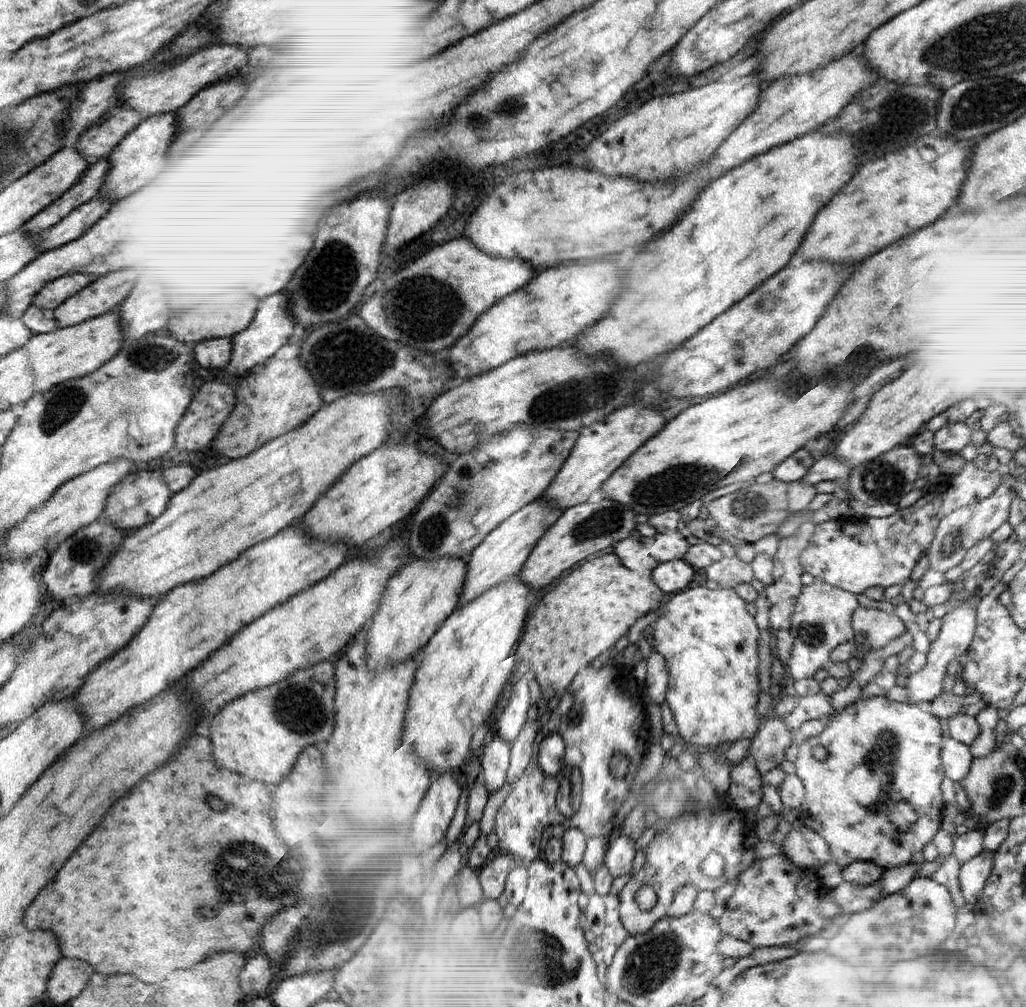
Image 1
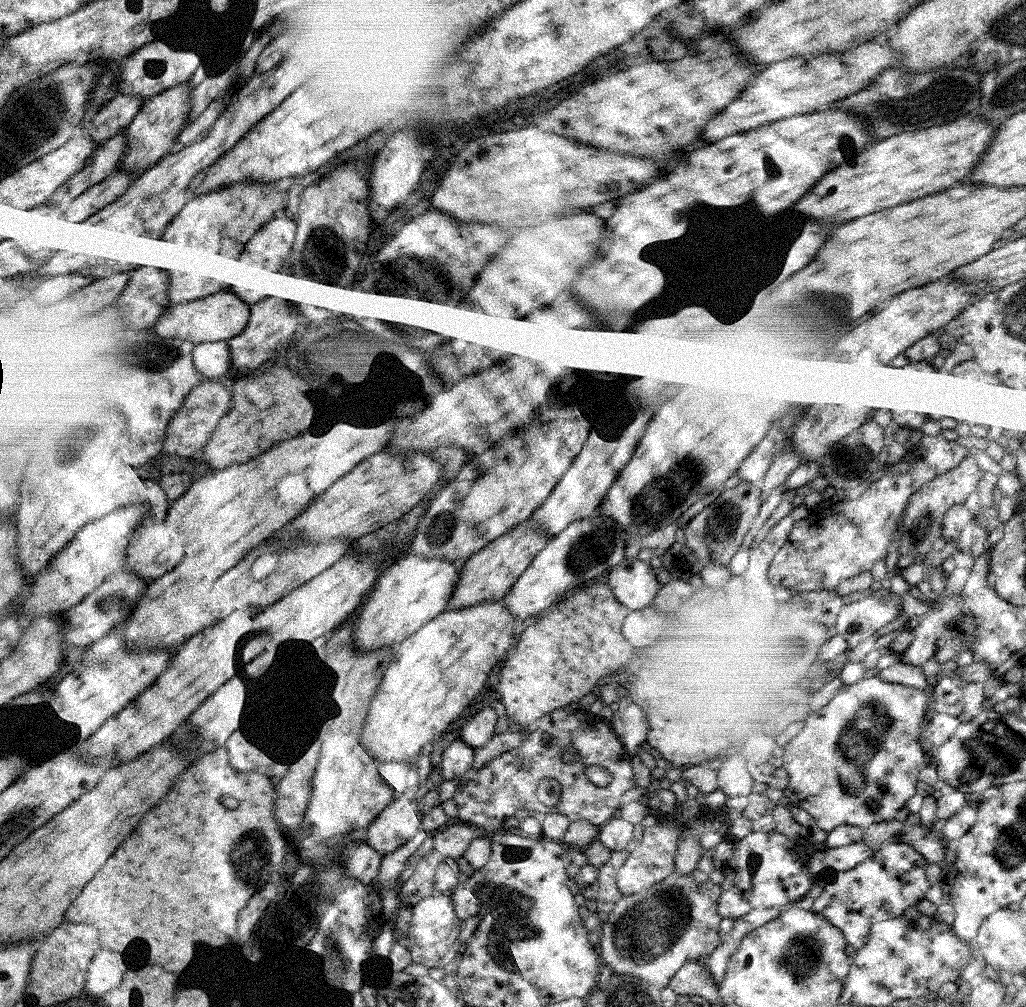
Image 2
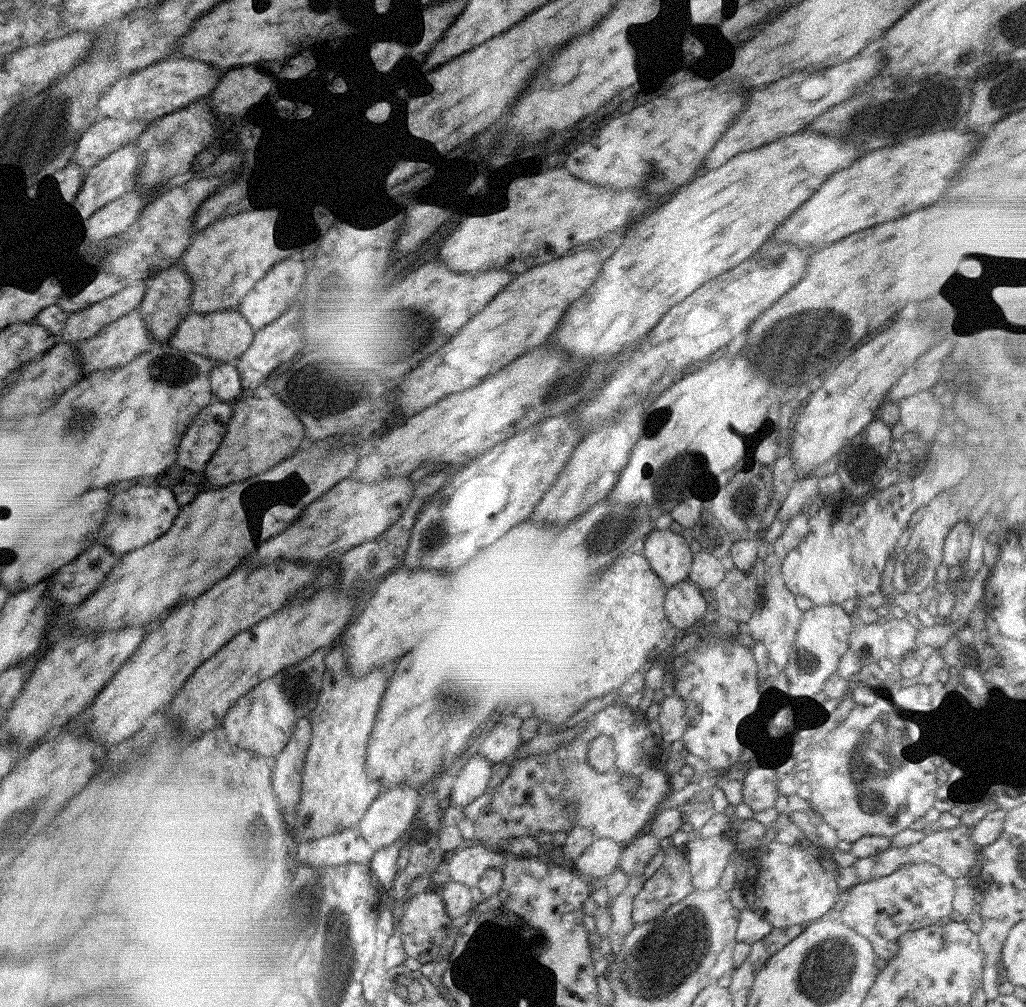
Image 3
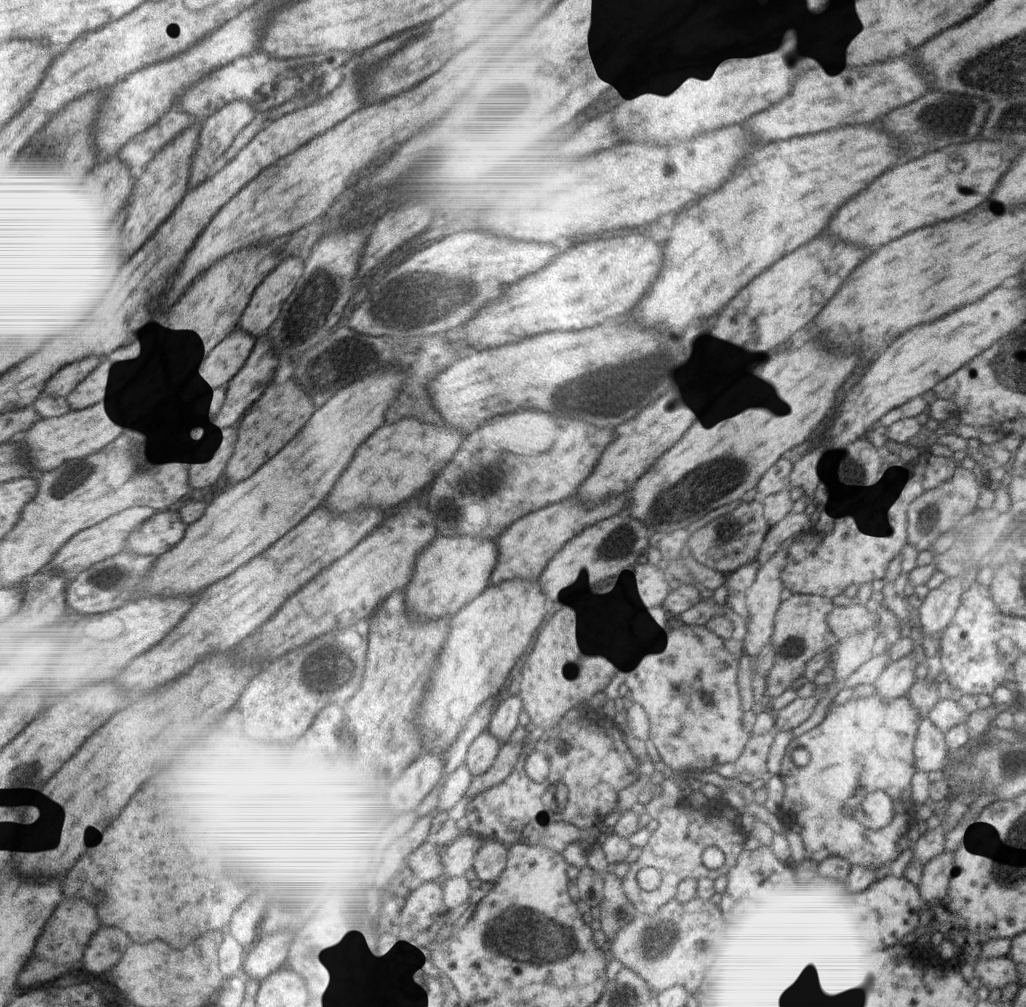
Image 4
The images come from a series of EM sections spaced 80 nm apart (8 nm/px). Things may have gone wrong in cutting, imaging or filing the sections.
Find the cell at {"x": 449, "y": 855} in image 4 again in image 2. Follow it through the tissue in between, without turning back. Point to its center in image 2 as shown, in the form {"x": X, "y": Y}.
{"x": 451, "y": 842}

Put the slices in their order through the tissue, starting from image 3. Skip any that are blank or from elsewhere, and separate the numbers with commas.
3, 2, 1, 4

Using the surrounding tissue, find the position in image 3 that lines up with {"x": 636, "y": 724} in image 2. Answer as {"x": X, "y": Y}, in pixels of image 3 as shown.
{"x": 671, "y": 719}

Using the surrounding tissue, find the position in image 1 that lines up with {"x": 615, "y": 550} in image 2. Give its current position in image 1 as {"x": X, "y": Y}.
{"x": 619, "y": 528}

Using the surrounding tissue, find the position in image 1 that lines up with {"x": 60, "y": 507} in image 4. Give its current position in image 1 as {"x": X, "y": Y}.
{"x": 48, "y": 446}

